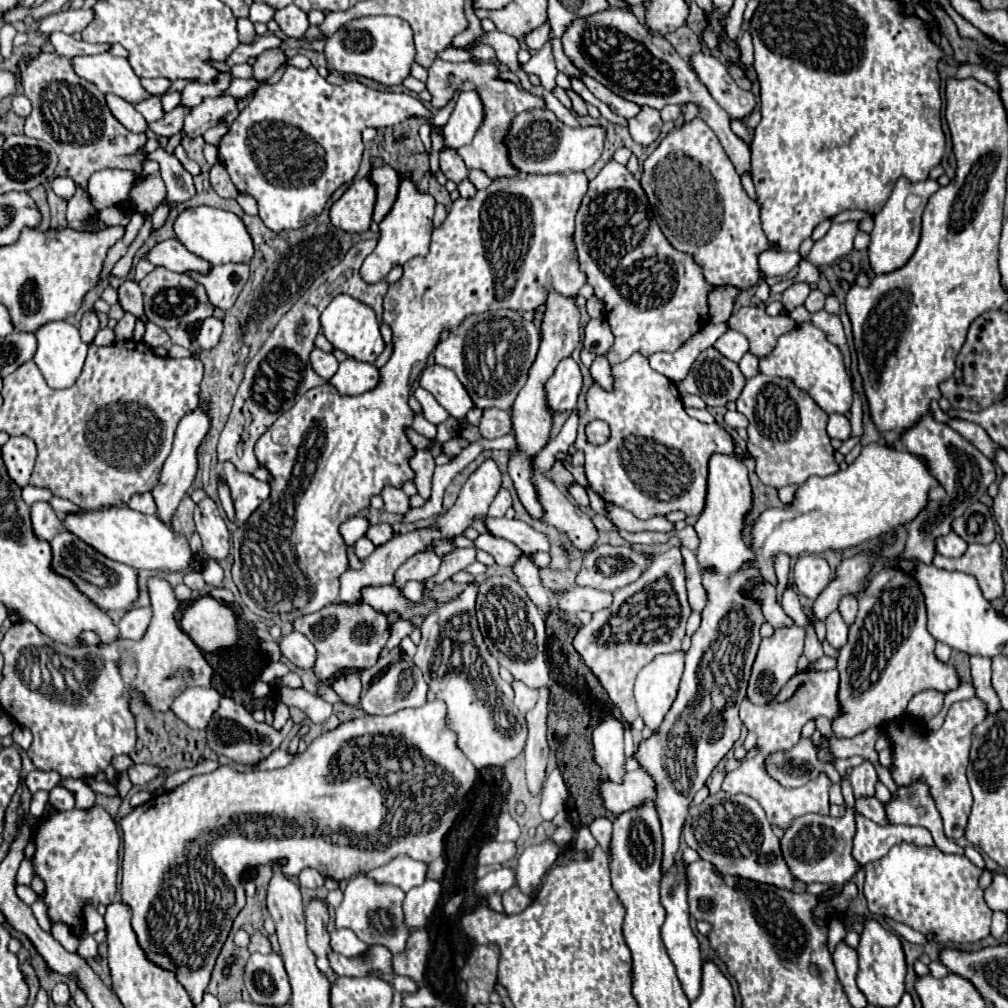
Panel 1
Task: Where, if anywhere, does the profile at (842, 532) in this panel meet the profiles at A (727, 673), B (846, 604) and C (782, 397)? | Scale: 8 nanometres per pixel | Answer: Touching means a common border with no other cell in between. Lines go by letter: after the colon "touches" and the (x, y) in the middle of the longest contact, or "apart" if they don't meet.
A: touches (755, 564)
B: apart
C: touches (818, 475)

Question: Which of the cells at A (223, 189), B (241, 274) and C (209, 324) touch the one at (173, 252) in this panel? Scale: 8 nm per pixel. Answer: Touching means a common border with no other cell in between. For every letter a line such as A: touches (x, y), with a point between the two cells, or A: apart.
A: apart
B: touches (198, 271)
C: apart

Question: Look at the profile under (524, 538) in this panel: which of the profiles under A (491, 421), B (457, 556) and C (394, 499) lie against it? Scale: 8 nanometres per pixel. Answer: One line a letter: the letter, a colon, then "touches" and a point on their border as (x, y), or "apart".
A: apart
B: apart
C: apart

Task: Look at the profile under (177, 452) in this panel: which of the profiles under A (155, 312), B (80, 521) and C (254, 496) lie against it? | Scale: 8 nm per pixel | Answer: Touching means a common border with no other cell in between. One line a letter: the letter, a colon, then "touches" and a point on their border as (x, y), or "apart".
A: apart
B: touches (162, 521)
C: apart

